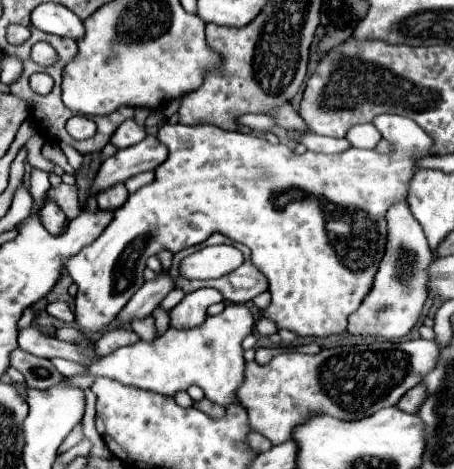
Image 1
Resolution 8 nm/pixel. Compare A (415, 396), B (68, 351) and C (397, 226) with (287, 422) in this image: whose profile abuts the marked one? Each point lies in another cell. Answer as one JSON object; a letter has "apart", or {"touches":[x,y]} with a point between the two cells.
{"A":{"touches":[406,392]},"B":"apart","C":{"touches":[388,339]}}

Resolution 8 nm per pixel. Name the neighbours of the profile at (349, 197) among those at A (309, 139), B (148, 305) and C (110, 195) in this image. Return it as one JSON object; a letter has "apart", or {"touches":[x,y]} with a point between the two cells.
{"A":{"touches":[323,152]},"B":{"touches":[128,301]},"C":{"touches":[123,204]}}

